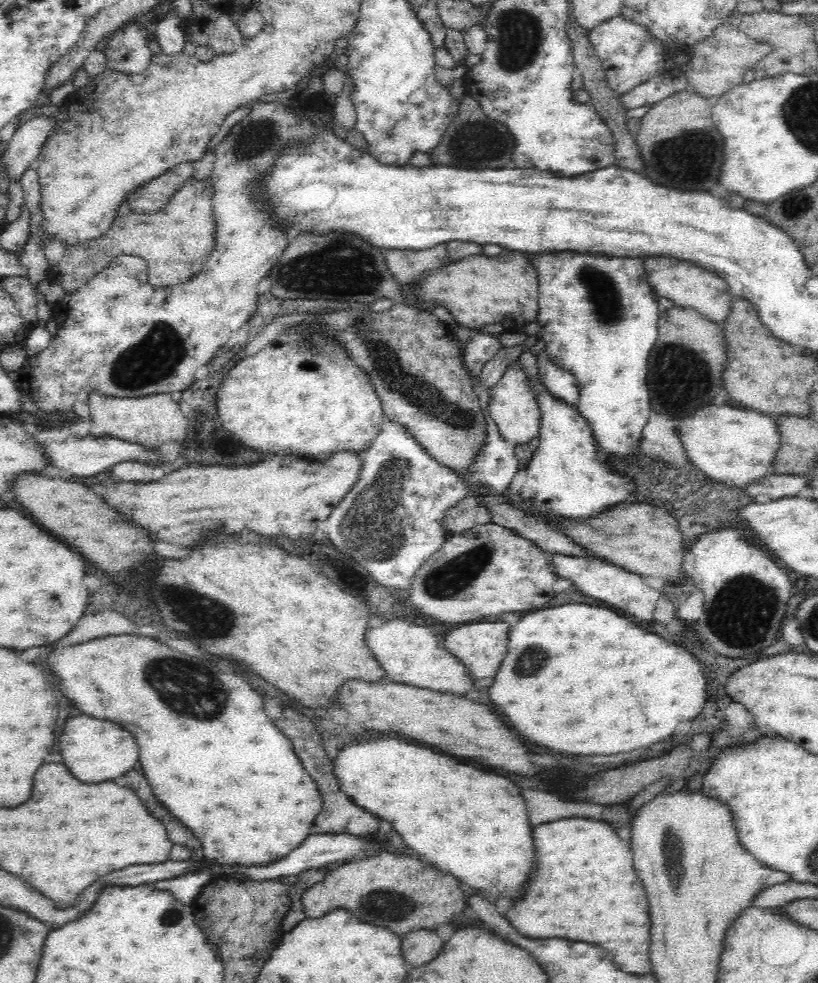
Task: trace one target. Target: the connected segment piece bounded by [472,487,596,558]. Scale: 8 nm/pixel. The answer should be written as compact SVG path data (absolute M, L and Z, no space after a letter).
M482 487L475 494L484 495L484 503L490 509L492 522L502 528L508 528L516 536L529 540L545 554L575 556L576 558L595 558L595 554L572 542L565 534L548 526L527 512L512 508L501 498L501 493Z

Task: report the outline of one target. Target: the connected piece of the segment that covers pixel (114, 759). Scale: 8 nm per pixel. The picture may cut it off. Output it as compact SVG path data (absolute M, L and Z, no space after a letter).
M76 716L66 722L58 748L64 758L64 766L82 784L100 784L102 780L114 780L128 774L138 764L139 752L136 740L120 726L108 720L96 720L88 716Z

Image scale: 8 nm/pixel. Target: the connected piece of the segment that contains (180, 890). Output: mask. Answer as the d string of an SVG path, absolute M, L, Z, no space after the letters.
M194 872L194 874L184 874L178 878L170 880L157 880L154 886L158 890L168 890L174 898L177 898L186 906L193 906L202 888L210 883L211 874L209 872Z

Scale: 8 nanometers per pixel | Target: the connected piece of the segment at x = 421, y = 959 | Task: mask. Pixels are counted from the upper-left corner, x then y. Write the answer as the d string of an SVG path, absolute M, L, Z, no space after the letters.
M420 930L420 932L410 932L404 938L402 952L404 952L404 958L408 964L420 966L420 964L434 960L440 954L442 946L444 946L444 942L440 940L440 936L436 932Z

